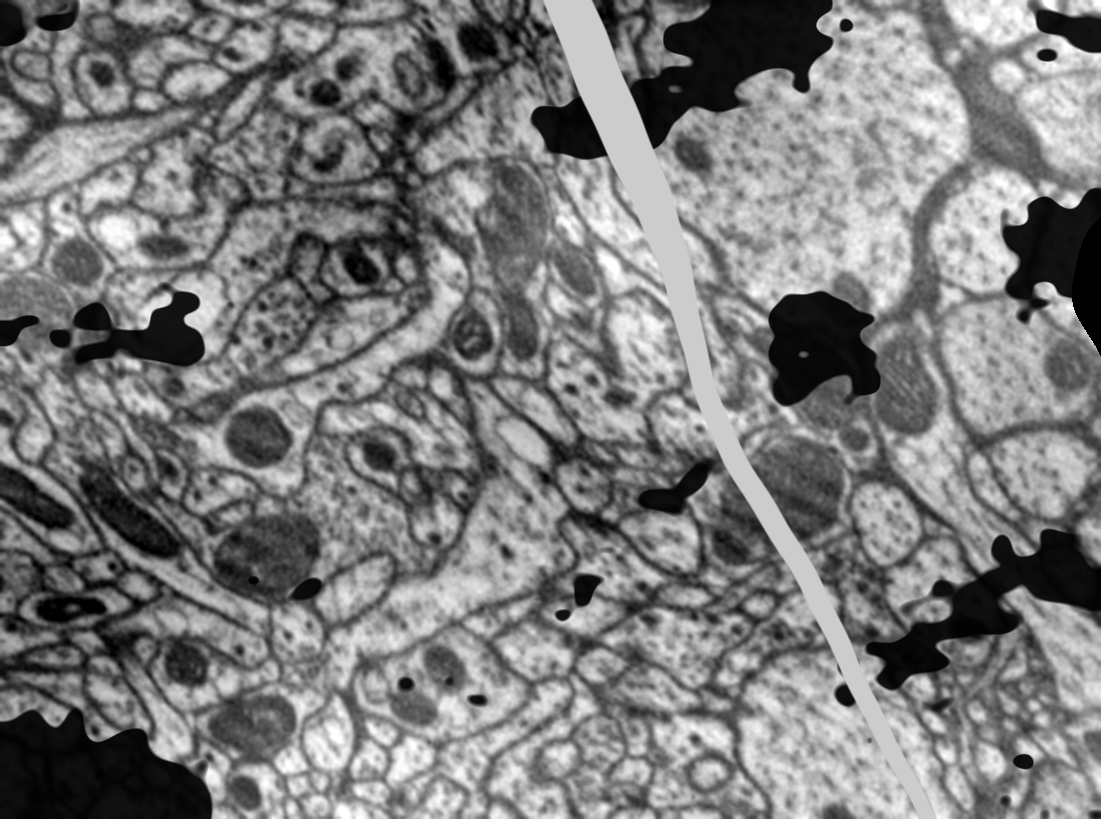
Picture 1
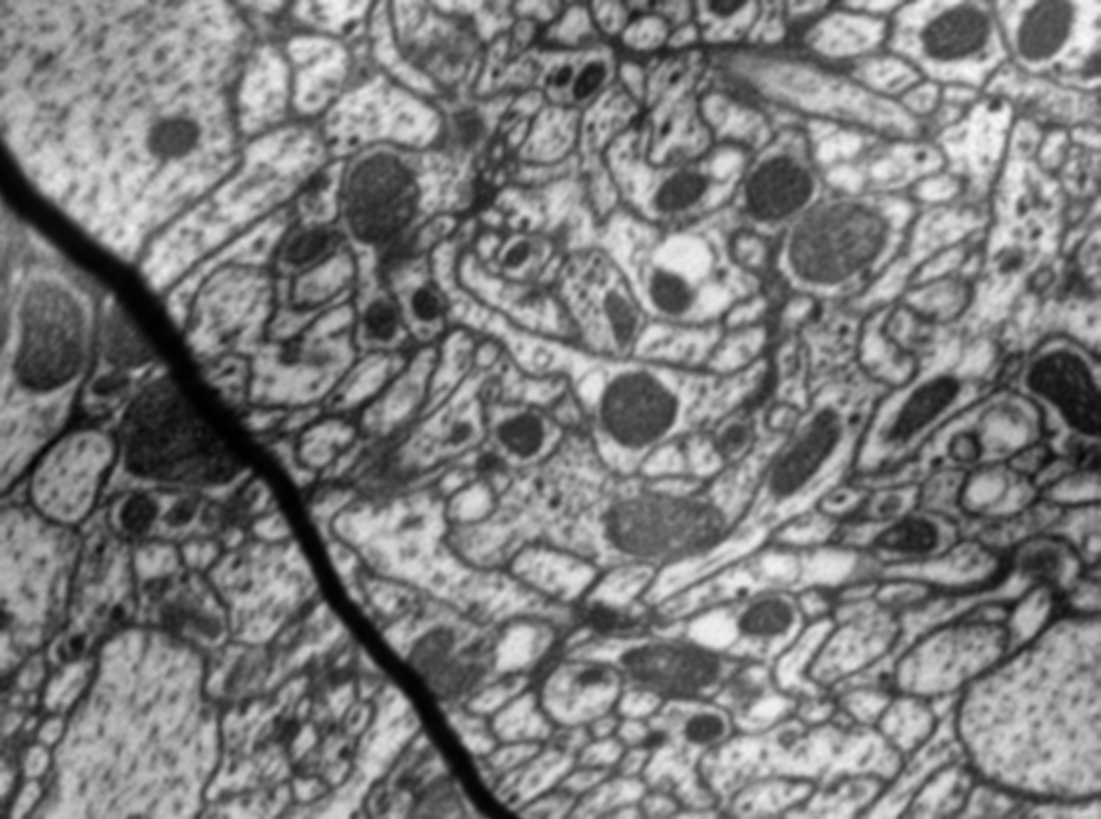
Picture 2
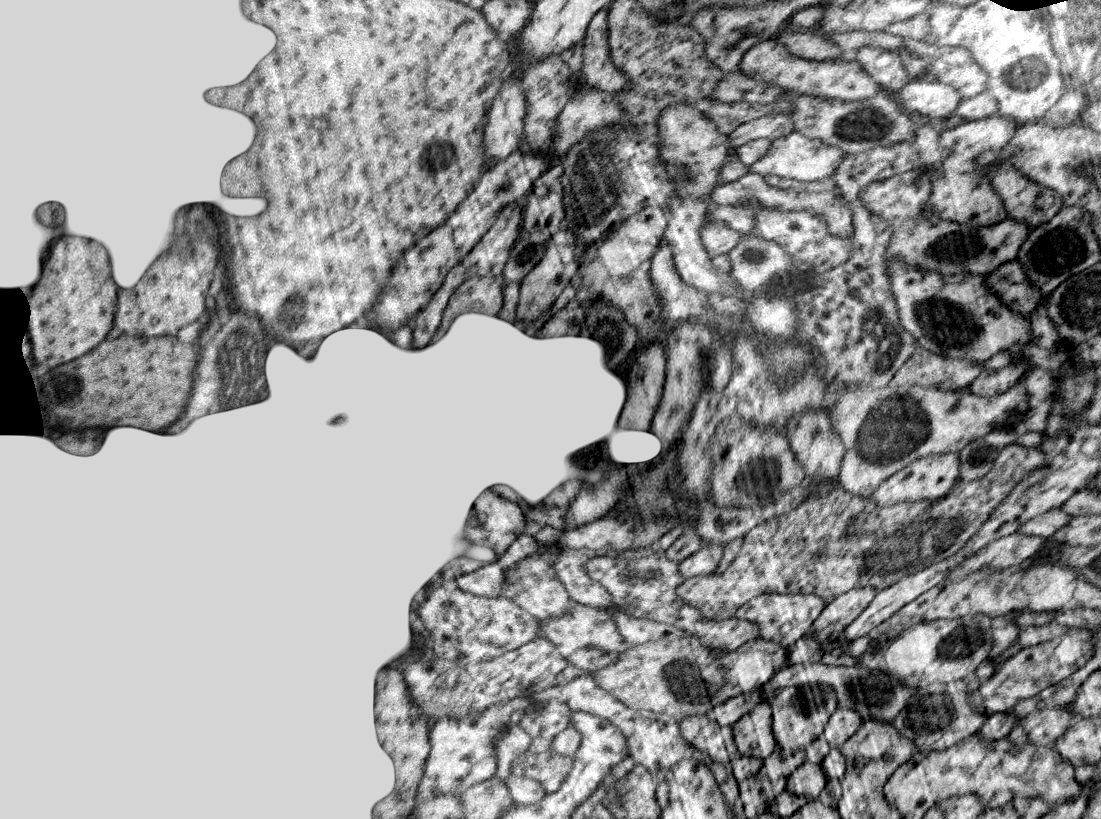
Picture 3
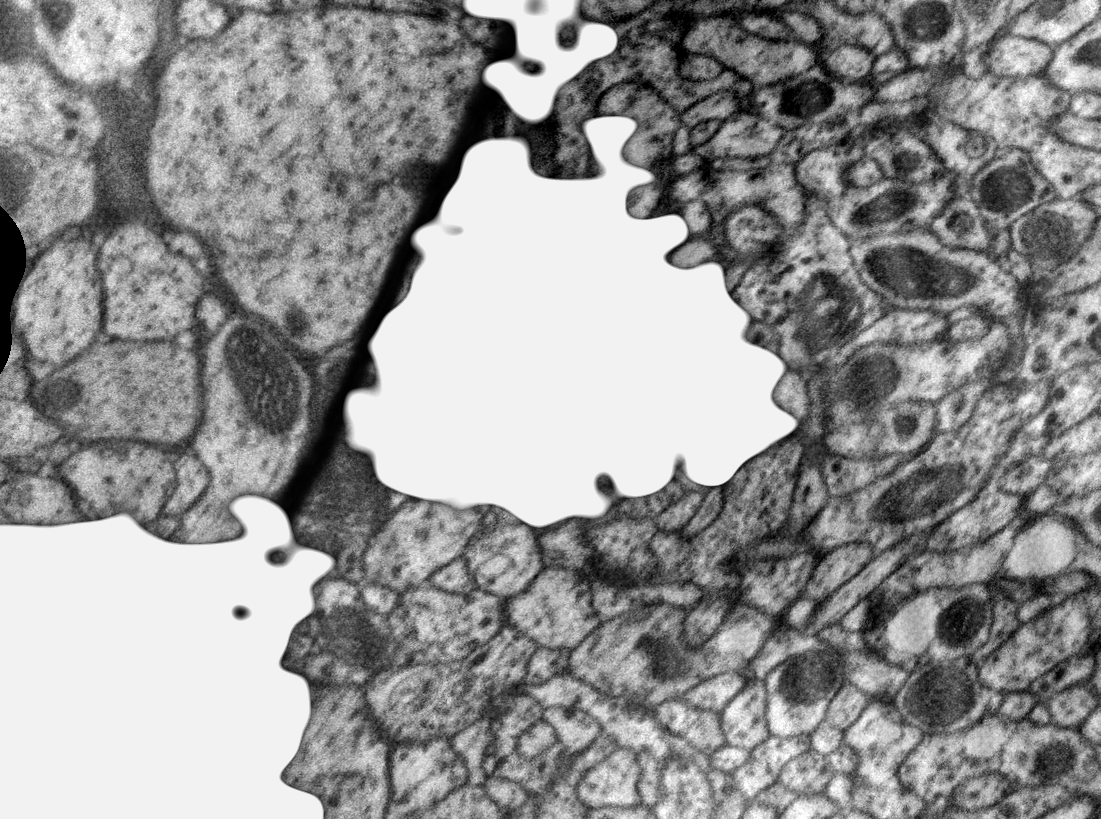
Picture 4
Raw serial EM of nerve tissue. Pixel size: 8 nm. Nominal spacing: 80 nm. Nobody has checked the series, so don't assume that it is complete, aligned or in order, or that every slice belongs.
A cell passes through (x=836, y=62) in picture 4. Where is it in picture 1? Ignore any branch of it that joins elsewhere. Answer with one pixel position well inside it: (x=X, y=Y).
(x=192, y=83)

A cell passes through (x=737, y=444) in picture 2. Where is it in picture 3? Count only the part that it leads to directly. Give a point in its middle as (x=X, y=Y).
(x=978, y=458)

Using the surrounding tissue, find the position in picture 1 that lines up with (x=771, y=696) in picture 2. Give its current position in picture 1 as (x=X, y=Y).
(x=191, y=757)

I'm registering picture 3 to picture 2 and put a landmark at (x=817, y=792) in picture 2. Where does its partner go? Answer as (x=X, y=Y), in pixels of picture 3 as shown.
(x=987, y=814)

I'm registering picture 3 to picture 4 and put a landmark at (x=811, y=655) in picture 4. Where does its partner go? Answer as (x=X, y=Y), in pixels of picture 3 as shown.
(x=814, y=679)

